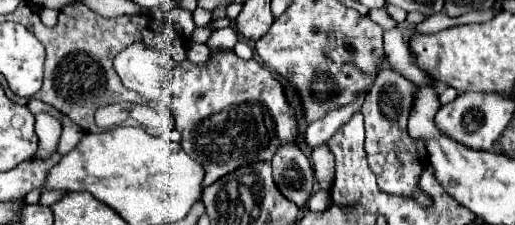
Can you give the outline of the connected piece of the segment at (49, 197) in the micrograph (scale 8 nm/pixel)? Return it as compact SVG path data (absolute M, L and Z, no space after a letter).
M43 190L41 198L39 198L39 204L47 204L47 206L53 206L55 202L59 202L65 194L69 194L67 190Z

